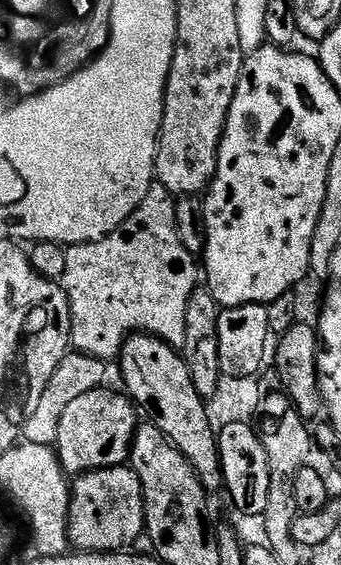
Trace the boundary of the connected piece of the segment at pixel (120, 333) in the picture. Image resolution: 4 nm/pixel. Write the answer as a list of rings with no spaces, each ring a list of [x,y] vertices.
[[[153,184],[147,189],[145,200],[141,200],[138,208],[131,213],[130,228],[102,238],[99,242],[70,247],[69,277],[65,286],[71,300],[71,344],[78,353],[104,360],[118,359],[124,342],[136,332],[162,338],[176,348],[185,344],[186,309],[197,289],[197,258],[182,243],[175,205],[176,199],[168,190]]]

